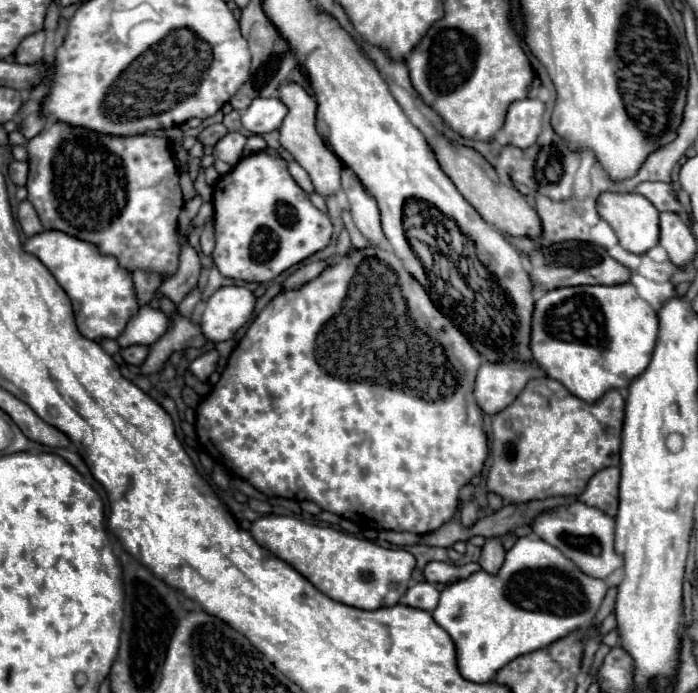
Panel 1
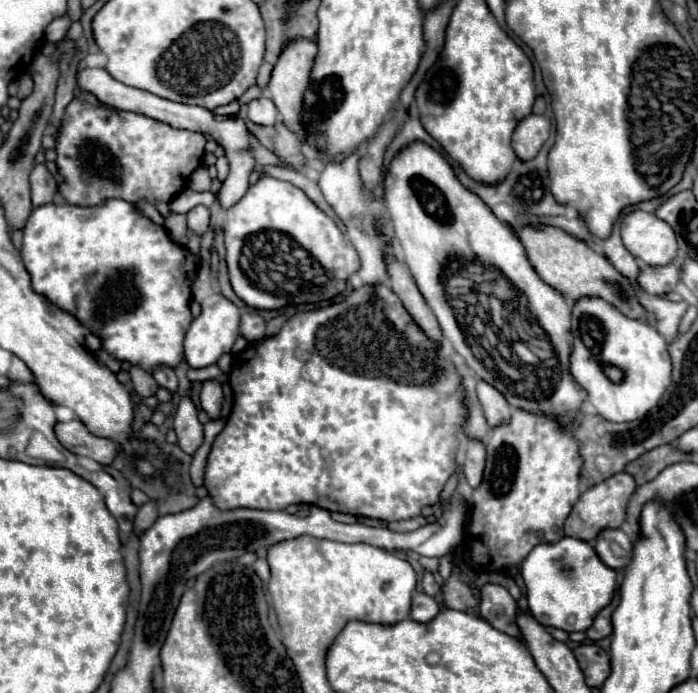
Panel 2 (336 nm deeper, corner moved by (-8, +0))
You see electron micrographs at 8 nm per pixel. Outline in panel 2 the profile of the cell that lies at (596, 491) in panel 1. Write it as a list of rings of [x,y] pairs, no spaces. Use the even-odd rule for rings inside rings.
[[[628,473],[612,475],[612,479],[606,479],[604,483],[588,487],[580,495],[578,503],[574,505],[572,513],[566,519],[566,535],[592,543],[596,539],[598,531],[602,531],[604,527],[612,527],[612,529],[622,527],[622,523],[626,521],[628,503],[630,503],[630,497],[632,497],[634,491],[636,491],[636,483],[634,483],[634,479]]]

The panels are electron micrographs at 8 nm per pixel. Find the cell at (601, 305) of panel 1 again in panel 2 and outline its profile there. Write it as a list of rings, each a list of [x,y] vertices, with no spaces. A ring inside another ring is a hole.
[[[580,297],[572,307],[572,353],[570,373],[582,389],[586,389],[590,403],[604,419],[624,423],[642,419],[656,407],[664,387],[670,379],[670,355],[664,337],[644,319],[630,319],[614,305],[600,297]],[[614,365],[624,371],[620,383],[612,383],[606,367]]]

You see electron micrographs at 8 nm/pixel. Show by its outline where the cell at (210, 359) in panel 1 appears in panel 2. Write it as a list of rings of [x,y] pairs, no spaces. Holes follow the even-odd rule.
[[[208,379],[208,381],[202,383],[200,403],[202,403],[202,409],[210,415],[210,419],[218,419],[218,413],[220,413],[220,407],[222,407],[222,387],[220,387],[220,381]]]

